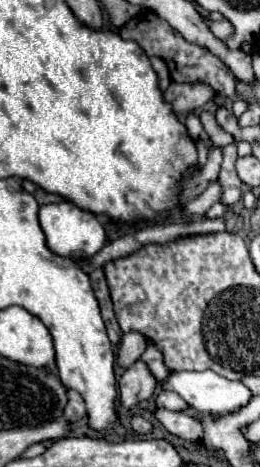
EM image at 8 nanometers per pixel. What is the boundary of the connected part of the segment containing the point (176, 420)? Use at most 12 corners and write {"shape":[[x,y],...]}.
{"shape":[[157,409],[155,417],[185,441],[201,441],[201,421],[189,413]]}

